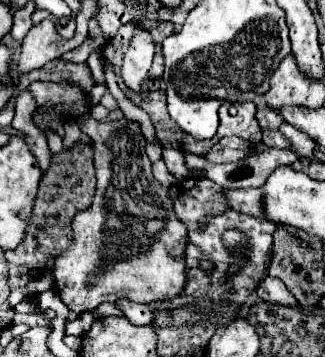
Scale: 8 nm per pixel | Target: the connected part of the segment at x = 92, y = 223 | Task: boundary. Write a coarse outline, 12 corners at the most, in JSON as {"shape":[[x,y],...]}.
{"shape":[[94,121],[96,195],[56,259],[76,313],[184,287],[138,121]]}

